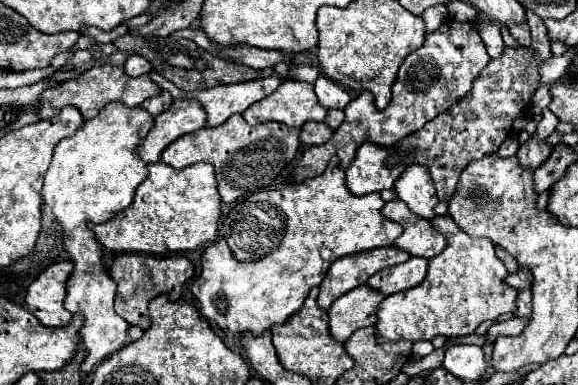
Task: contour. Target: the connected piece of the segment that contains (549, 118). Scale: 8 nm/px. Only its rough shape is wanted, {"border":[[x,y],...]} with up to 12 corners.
{"border":[[548,108],[542,110],[536,134],[546,140],[554,132],[558,118]]}

